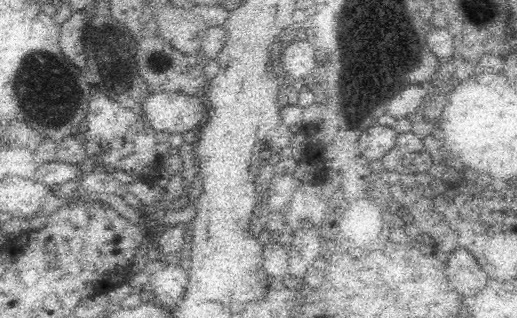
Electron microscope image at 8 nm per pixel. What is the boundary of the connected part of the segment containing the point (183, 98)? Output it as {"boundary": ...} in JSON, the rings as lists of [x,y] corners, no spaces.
{"boundary":[[[167,91],[150,94],[144,103],[144,117],[158,131],[168,129],[193,129],[207,118],[205,97],[200,94],[185,95]]]}

